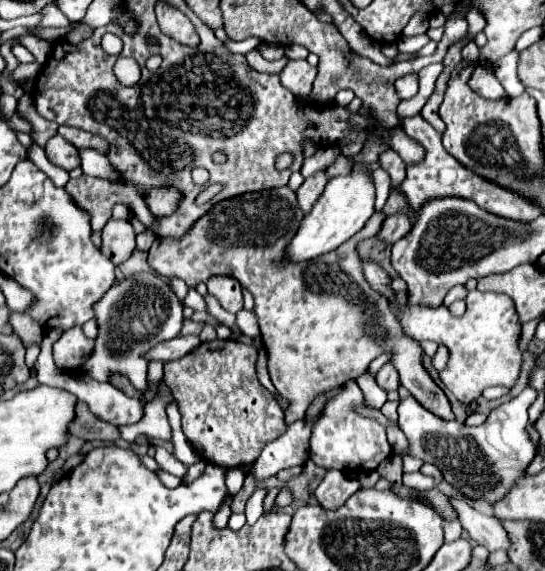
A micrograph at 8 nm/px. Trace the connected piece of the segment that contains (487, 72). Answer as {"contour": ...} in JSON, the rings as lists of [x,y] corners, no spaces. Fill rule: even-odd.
{"contour":[[[478,64],[474,68],[474,74],[470,78],[470,88],[480,94],[482,98],[488,98],[488,100],[498,100],[502,96],[506,96],[504,88],[500,86],[500,82],[496,80],[494,76],[494,70],[492,66],[484,66],[484,64]]]}

